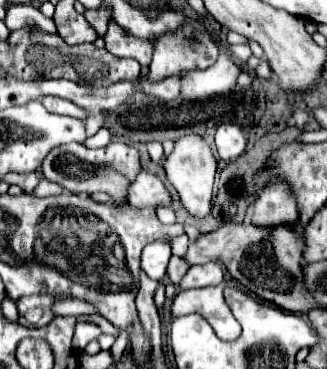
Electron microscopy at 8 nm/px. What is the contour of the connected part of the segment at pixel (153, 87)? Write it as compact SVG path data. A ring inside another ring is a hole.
M168 77L166 81L146 81L144 93L170 101L180 97L180 81L178 77Z

